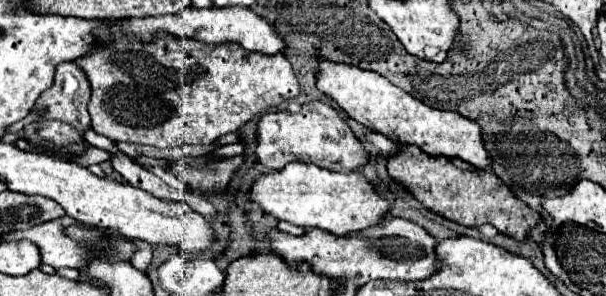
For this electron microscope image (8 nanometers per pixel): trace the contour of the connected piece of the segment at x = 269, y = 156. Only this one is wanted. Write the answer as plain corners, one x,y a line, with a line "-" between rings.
319,100
303,104
299,114
269,112
261,116
257,122
255,156
267,170
281,170
285,164
297,160
331,172
353,172
369,158
369,154
363,150
351,128
339,118
339,114
329,104

